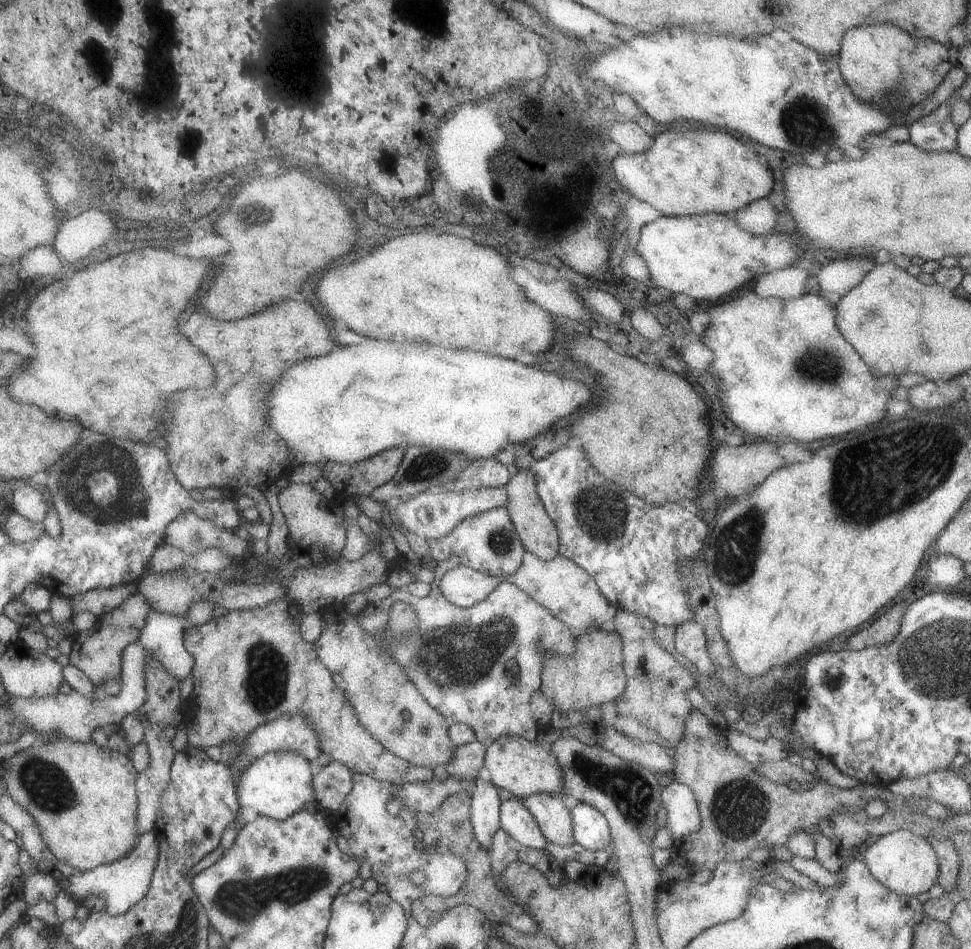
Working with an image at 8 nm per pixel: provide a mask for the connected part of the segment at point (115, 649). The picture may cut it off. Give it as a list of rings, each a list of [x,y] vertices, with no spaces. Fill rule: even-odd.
[[[115,626],[100,627],[99,630],[79,631],[71,636],[72,647],[68,655],[69,665],[80,670],[96,687],[103,680],[120,677],[121,652],[128,644],[133,644],[139,638],[139,629],[115,628]]]

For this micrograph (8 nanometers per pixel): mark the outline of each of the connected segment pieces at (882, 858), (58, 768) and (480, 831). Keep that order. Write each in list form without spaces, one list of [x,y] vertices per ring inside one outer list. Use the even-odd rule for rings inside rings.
[[[894,830],[881,835],[871,846],[867,846],[861,854],[855,854],[871,872],[873,878],[886,886],[895,894],[915,897],[921,892],[927,892],[939,876],[939,862],[935,850],[925,837],[909,832],[909,830]]]
[[[67,738],[53,742],[35,743],[31,747],[17,751],[3,762],[3,782],[13,802],[31,814],[43,844],[53,856],[81,871],[94,869],[123,858],[135,848],[139,834],[135,832],[137,799],[135,779],[137,771],[130,757],[112,750],[101,750],[93,741],[71,742]]]
[[[480,778],[473,781],[475,788],[470,794],[470,823],[472,824],[473,836],[486,851],[491,848],[491,838],[495,831],[500,828],[499,806],[501,800],[497,794],[496,786],[484,782]]]

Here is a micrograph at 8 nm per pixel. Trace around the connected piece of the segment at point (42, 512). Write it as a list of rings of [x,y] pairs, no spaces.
[[[25,481],[13,487],[10,510],[31,522],[42,522],[49,510],[49,504],[45,496],[41,496]]]

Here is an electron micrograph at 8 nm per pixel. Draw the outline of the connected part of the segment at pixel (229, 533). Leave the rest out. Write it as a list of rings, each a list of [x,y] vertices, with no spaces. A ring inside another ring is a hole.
[[[181,512],[165,528],[163,542],[187,554],[195,554],[203,547],[219,548],[227,558],[242,557],[246,542],[233,534],[233,530],[217,528],[209,520],[197,518],[193,512]]]

